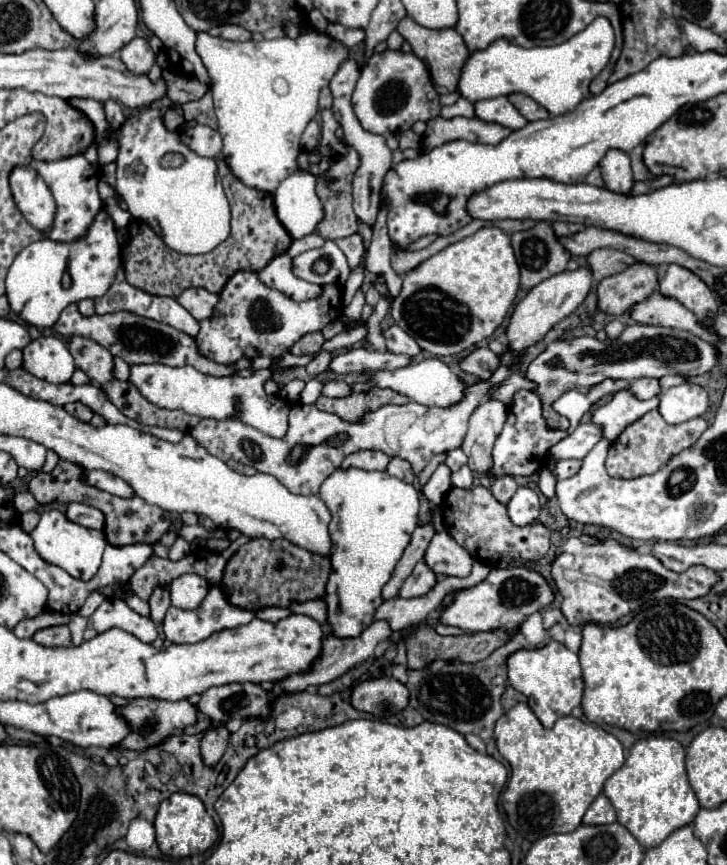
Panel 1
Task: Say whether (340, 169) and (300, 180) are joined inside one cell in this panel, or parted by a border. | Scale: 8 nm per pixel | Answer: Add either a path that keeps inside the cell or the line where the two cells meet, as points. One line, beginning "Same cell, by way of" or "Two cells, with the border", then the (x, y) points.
Two cells, with the border (315, 233), (316, 227), (323, 221), (324, 218), (323, 203), (321, 202), (319, 195), (316, 193), (318, 177)

